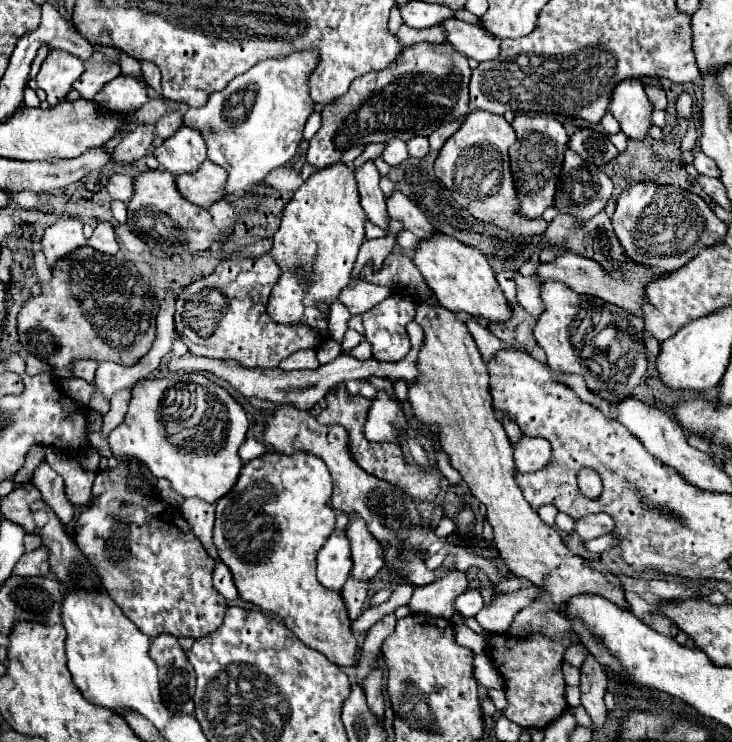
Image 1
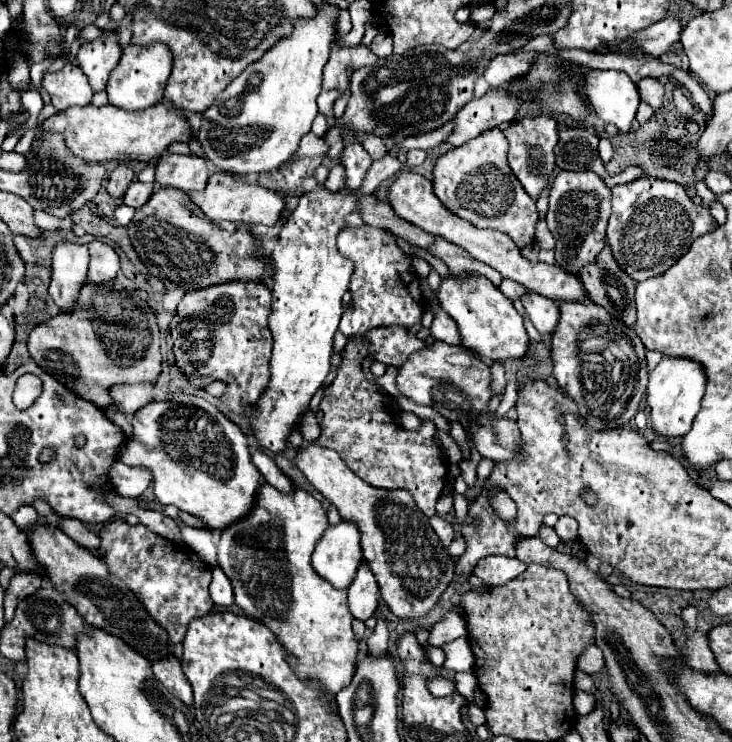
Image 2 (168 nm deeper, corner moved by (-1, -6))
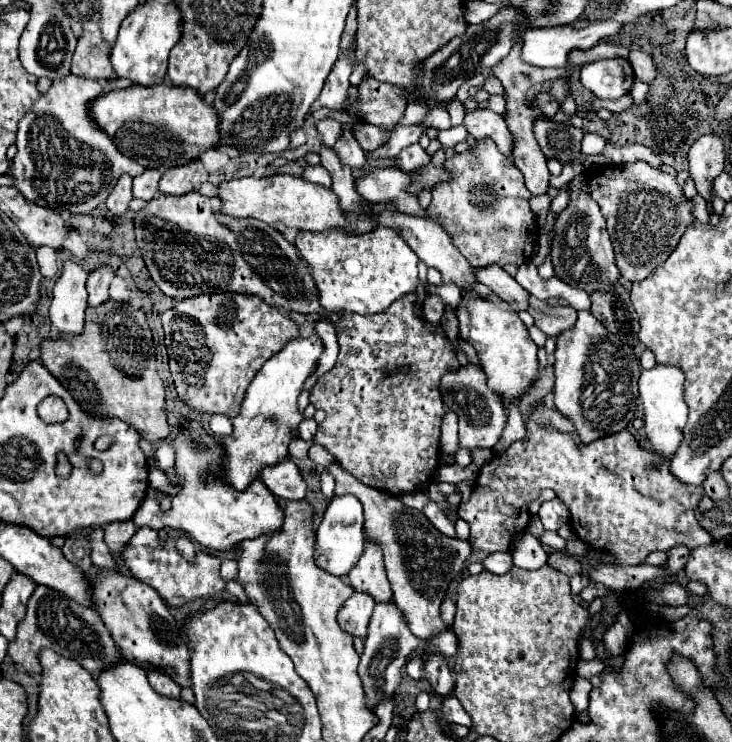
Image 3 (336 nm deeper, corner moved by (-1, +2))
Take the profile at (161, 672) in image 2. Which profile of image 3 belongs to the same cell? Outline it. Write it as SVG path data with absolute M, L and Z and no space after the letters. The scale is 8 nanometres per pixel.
M159 669L149 671L149 683L153 685L153 689L157 689L157 693L165 693L165 697L179 697L181 695L181 685L173 677L169 677L167 673L161 673Z

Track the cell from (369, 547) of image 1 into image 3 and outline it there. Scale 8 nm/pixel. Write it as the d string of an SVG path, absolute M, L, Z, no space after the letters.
M355 591L339 609L339 615L337 615L339 625L351 635L365 637L367 623L369 623L369 617L373 613L373 605L375 605L375 601L369 593Z

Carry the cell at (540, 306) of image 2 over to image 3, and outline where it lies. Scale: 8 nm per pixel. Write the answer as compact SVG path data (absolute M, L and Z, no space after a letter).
M529 297L529 309L527 309L533 319L535 327L539 327L545 335L559 335L565 329L571 329L575 325L575 309L573 307L549 307L545 301L537 297Z

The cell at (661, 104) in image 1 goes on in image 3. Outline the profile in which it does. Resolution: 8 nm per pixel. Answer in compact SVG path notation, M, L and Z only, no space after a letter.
M631 51L629 53L629 63L635 71L635 77L643 83L653 83L655 79L655 65L653 65L653 59L651 55L643 53L643 51Z

